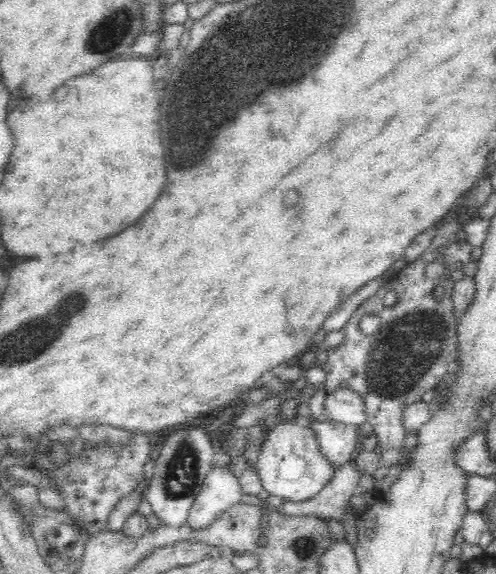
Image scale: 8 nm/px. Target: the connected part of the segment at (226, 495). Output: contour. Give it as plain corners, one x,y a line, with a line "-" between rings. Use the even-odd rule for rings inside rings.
228,465
212,467
194,499
186,524
193,528
210,526
222,512
240,502
244,494

